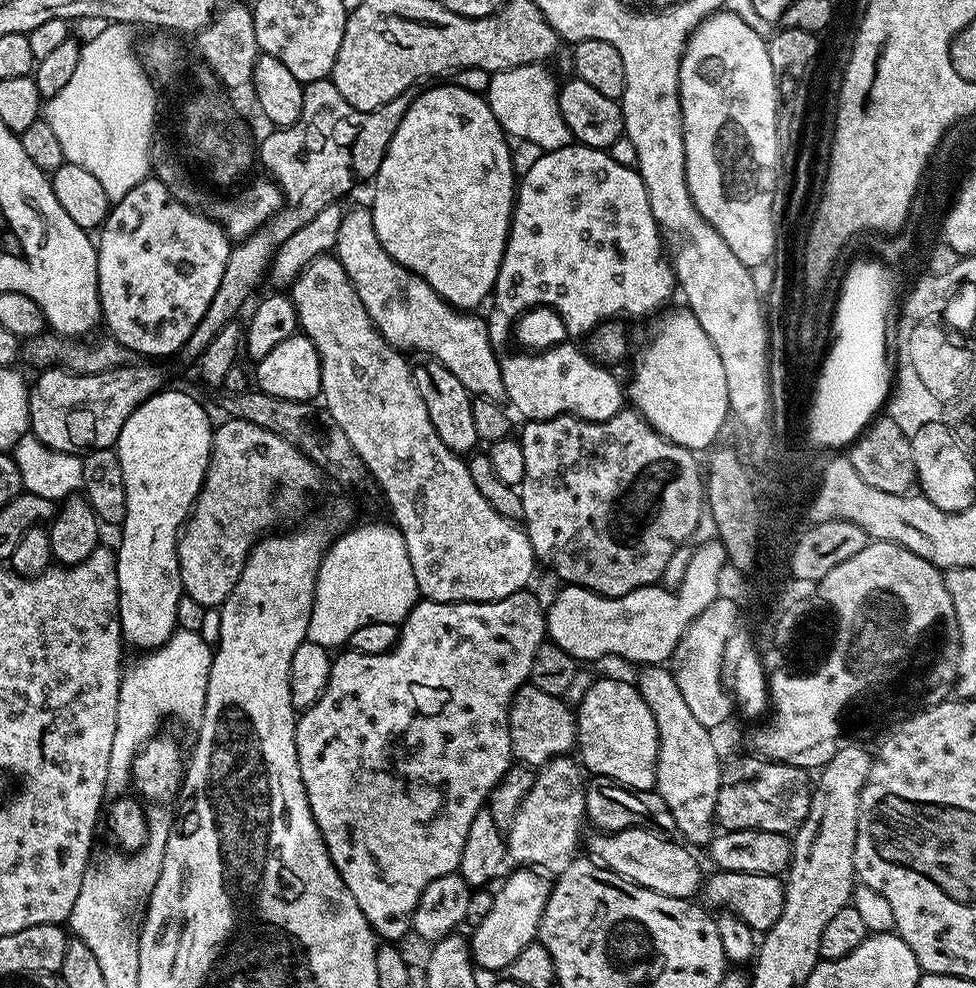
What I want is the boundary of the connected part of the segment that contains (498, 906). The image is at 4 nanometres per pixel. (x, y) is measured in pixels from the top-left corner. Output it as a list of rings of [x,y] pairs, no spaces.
[[[509,871],[503,877],[504,885],[495,889],[494,906],[490,906],[490,914],[486,914],[486,918],[475,925],[473,932],[476,933],[470,936],[472,959],[477,969],[485,968],[488,972],[496,972],[499,968],[500,971],[507,970],[514,958],[518,958],[518,954],[522,954],[522,950],[526,950],[526,946],[537,939],[550,884],[544,881],[547,879],[539,871],[516,871],[520,872]]]

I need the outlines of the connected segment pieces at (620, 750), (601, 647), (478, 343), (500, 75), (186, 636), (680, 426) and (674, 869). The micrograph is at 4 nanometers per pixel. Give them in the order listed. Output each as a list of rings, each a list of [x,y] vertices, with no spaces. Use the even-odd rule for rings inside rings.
[[[596,680],[585,690],[575,713],[579,759],[592,776],[605,776],[634,790],[655,789],[658,726],[635,683]]]
[[[713,538],[705,540],[693,551],[690,558],[690,566],[686,566],[686,574],[684,580],[678,585],[677,588],[667,589],[663,586],[656,584],[647,584],[645,588],[634,590],[625,596],[599,596],[596,592],[582,590],[577,584],[569,584],[561,587],[561,592],[557,594],[552,600],[552,605],[549,603],[546,608],[546,636],[553,644],[557,644],[562,650],[566,650],[566,654],[573,656],[576,661],[584,662],[584,660],[600,660],[603,656],[621,656],[624,660],[633,660],[634,663],[640,664],[639,666],[660,666],[671,657],[673,650],[678,646],[678,642],[686,634],[688,627],[694,622],[694,618],[698,618],[698,614],[702,614],[715,600],[721,595],[720,592],[720,575],[723,574],[724,568],[728,564],[728,554],[723,545],[720,544],[719,539]]]
[[[349,207],[345,211],[334,255],[346,270],[358,298],[362,298],[366,314],[370,314],[374,326],[392,347],[405,354],[425,352],[425,357],[450,370],[473,397],[505,399],[500,360],[492,348],[487,323],[471,311],[453,308],[418,274],[394,262],[394,258],[386,254],[382,242],[378,242],[367,207]]]
[[[543,63],[514,66],[493,72],[488,78],[486,99],[494,118],[509,137],[517,136],[544,152],[553,152],[573,143],[572,131],[566,126],[560,109],[558,80],[544,69]]]
[[[217,607],[205,609],[205,621],[198,632],[175,631],[160,648],[153,648],[132,669],[123,673],[118,694],[118,726],[114,726],[114,742],[110,745],[110,770],[108,771],[108,792],[124,792],[130,788],[130,773],[137,752],[147,740],[161,731],[160,723],[167,716],[173,716],[184,724],[199,725],[206,706],[206,686],[210,682],[213,646],[220,640],[221,614]]]
[[[669,307],[651,321],[652,337],[632,364],[632,381],[627,381],[626,396],[631,407],[658,434],[700,454],[703,448],[711,449],[717,443],[716,435],[730,420],[726,370],[698,318],[687,307],[679,307]]]
[[[627,828],[621,832],[592,835],[596,836],[588,840],[587,855],[614,874],[670,898],[692,900],[695,892],[697,895],[701,891],[700,864],[683,843],[675,844],[672,838],[651,828]]]

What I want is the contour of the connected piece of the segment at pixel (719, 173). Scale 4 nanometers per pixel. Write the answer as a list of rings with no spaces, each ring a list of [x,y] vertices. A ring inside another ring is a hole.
[[[721,10],[707,16],[705,20],[688,37],[688,45],[684,48],[684,57],[680,63],[680,109],[682,110],[682,126],[684,127],[684,149],[686,150],[686,186],[690,190],[690,198],[694,206],[722,234],[726,246],[736,252],[738,262],[742,262],[747,268],[753,268],[759,263],[772,260],[772,251],[776,248],[776,228],[778,222],[772,213],[774,206],[774,186],[778,182],[780,173],[780,151],[778,150],[778,134],[776,133],[776,109],[778,107],[778,85],[774,66],[770,66],[770,54],[768,53],[768,40],[765,37],[754,34],[738,14]]]

